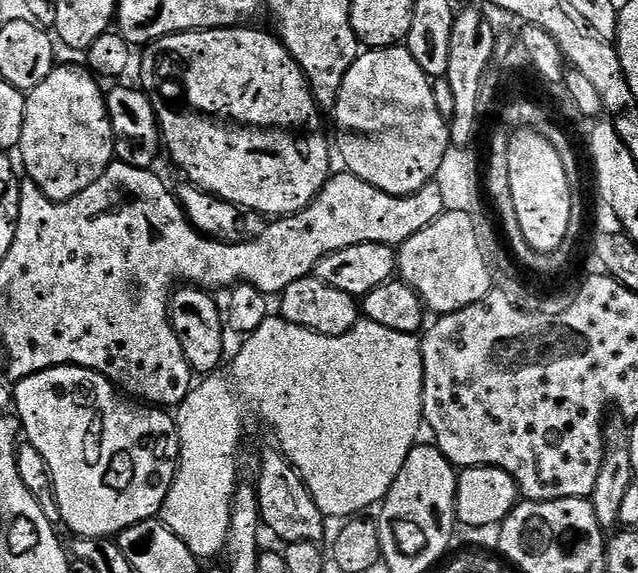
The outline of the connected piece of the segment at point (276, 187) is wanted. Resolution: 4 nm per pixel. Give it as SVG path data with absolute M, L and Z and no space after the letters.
M240 26L237 28L202 28L199 32L178 32L172 36L166 36L160 40L154 40L151 44L146 45L142 49L143 52L143 65L140 66L139 72L143 75L143 84L141 83L142 91L146 92L147 97L151 100L151 105L155 111L155 116L159 119L159 126L161 129L161 140L167 148L171 151L171 156L175 159L175 164L184 172L186 179L194 184L196 188L201 188L205 192L212 192L214 196L219 196L222 200L228 200L230 204L238 204L240 209L251 212L264 212L267 218L282 218L291 216L295 212L305 210L305 206L309 206L317 198L317 194L325 186L325 182L330 180L333 175L333 167L331 168L331 152L333 156L333 148L327 145L327 136L323 133L323 124L319 121L319 112L321 113L320 105L315 99L315 93L311 91L311 82L303 72L303 68L298 64L295 59L289 54L287 47L282 44L282 41L277 39L270 31L258 32L257 29L251 28L255 26Z

